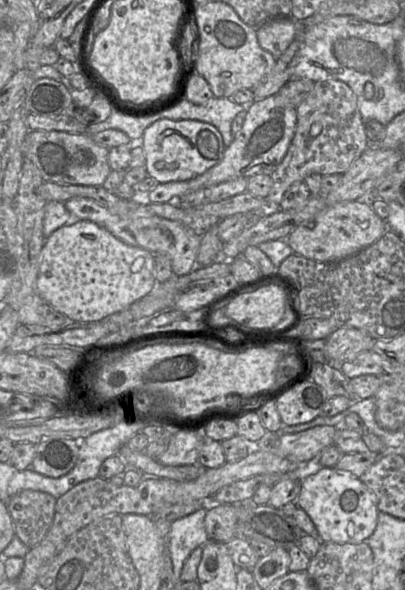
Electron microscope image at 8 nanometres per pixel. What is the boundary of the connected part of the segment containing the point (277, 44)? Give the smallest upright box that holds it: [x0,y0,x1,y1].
[256,17,297,59]

